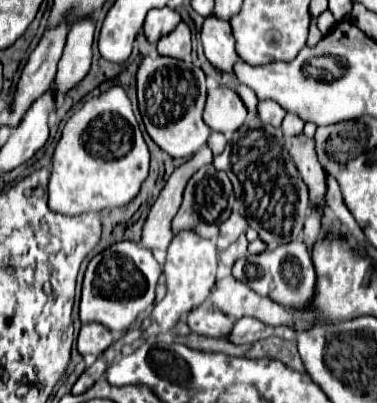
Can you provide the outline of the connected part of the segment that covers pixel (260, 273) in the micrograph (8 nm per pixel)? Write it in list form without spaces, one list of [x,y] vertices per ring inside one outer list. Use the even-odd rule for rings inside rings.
[[[289,241],[273,251],[239,257],[233,265],[233,277],[243,283],[247,279],[247,287],[253,289],[257,295],[269,297],[287,307],[301,307],[303,303],[307,303],[315,287],[315,269],[303,241]]]

